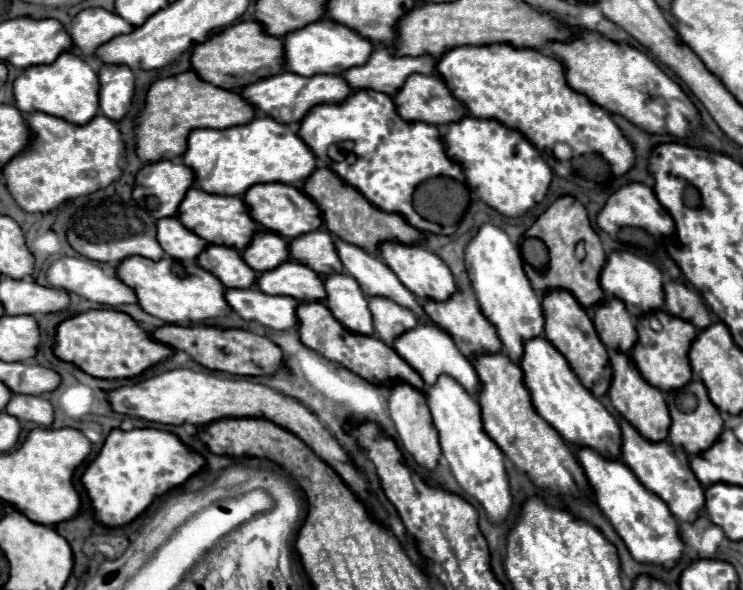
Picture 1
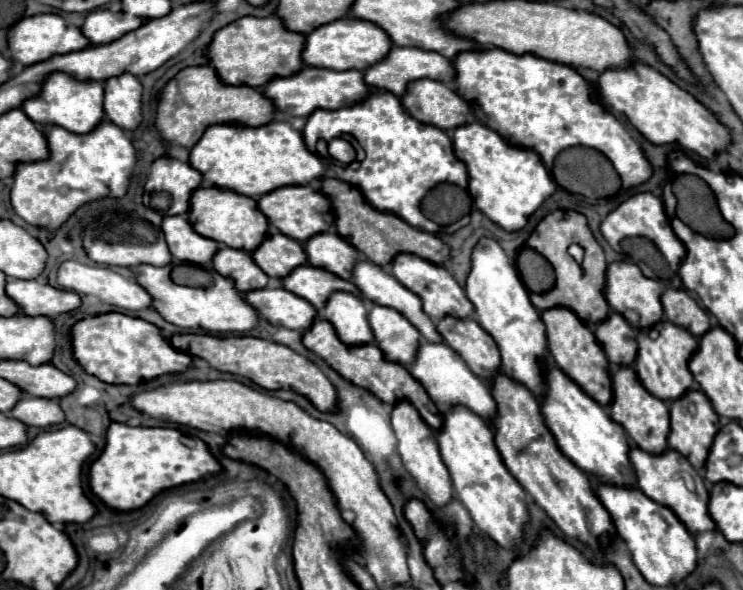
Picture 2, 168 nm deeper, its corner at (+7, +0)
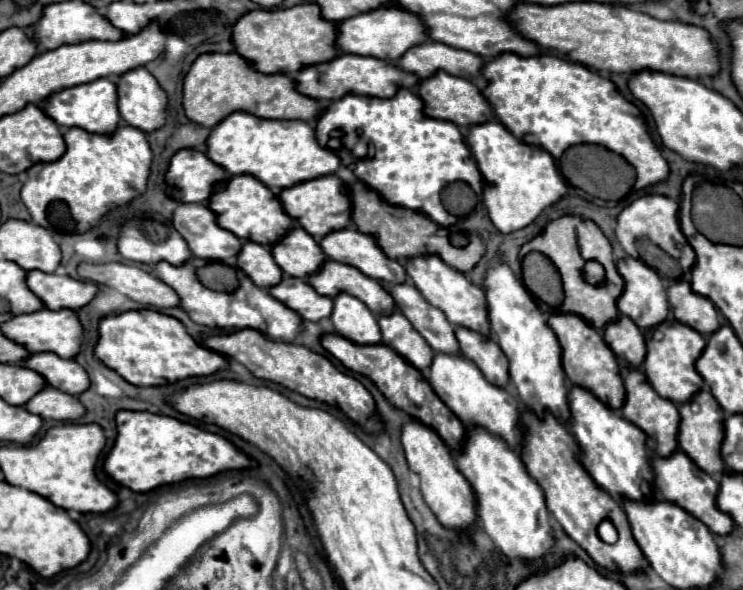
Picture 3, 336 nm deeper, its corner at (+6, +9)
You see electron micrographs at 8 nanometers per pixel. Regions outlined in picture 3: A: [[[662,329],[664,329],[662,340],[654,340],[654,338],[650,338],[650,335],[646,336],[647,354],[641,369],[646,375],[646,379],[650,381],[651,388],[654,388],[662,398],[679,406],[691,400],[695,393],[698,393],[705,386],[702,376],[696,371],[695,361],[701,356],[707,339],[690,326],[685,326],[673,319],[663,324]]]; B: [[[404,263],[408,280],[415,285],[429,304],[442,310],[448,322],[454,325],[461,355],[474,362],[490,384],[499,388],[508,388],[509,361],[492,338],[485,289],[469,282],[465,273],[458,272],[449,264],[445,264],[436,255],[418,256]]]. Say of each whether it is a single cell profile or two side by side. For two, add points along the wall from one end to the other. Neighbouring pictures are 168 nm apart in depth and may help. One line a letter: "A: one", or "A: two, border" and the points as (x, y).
A: one
B: two, border (455, 327), (467, 327), (477, 331), (486, 338), (491, 338)

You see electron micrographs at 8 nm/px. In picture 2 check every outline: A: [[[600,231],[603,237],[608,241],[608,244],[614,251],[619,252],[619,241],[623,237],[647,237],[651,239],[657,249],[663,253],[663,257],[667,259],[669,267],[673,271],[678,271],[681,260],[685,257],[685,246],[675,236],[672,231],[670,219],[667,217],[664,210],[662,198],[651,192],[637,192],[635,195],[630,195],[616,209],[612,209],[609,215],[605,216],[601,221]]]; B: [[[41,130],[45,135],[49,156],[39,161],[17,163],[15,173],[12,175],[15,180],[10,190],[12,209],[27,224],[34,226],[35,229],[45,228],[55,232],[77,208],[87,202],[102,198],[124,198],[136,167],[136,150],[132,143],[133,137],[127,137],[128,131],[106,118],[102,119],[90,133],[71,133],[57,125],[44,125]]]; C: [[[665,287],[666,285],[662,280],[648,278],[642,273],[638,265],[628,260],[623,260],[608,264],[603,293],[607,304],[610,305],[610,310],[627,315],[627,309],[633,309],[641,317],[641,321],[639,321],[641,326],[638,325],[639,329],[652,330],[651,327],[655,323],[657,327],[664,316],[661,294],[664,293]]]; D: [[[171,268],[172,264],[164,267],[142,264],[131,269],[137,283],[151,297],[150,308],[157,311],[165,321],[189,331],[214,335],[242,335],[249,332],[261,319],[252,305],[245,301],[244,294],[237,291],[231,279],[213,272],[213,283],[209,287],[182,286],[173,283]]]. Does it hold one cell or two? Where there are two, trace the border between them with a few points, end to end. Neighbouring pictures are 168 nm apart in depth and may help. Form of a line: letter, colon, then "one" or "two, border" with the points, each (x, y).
A: one
B: one
C: one
D: one

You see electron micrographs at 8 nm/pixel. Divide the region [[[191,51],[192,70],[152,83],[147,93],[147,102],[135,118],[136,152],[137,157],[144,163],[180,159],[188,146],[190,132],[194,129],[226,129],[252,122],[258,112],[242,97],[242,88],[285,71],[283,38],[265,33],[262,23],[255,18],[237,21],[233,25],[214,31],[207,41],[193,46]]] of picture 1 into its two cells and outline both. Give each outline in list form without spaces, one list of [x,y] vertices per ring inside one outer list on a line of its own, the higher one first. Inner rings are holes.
[[[255,18],[237,21],[209,36],[207,41],[193,46],[191,67],[207,83],[241,92],[242,88],[285,71],[283,38],[265,33],[262,23]]]
[[[188,70],[174,77],[159,79],[149,87],[147,102],[135,118],[137,157],[144,163],[180,159],[184,156],[192,130],[246,125],[257,115],[255,107],[242,97],[241,92],[227,91],[207,83],[198,77],[196,71]]]

